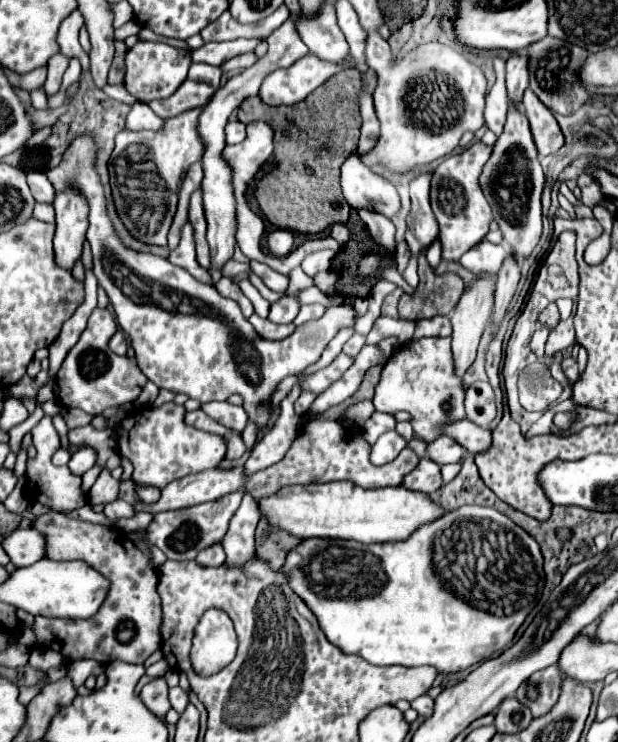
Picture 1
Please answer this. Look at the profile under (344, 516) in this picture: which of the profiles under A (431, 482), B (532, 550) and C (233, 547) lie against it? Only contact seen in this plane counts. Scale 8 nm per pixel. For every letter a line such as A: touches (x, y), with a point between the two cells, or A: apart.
A: touches (415, 490)
B: touches (376, 542)
C: touches (260, 509)

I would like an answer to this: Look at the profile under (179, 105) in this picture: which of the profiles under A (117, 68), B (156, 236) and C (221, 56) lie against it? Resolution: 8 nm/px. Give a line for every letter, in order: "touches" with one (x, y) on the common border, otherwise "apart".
A: apart
B: touches (183, 112)
C: apart

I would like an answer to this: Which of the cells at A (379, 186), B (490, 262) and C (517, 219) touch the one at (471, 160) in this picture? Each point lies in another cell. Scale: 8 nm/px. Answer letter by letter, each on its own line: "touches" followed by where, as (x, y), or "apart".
A: apart
B: touches (470, 248)
C: touches (482, 189)

